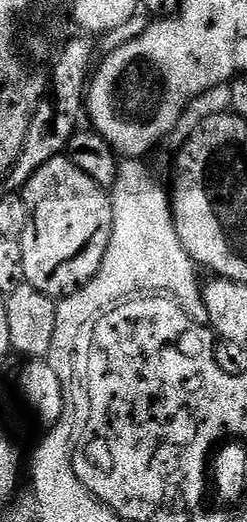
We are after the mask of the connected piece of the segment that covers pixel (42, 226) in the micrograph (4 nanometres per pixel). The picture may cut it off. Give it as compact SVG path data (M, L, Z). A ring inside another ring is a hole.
M58 156L31 176L23 197L29 209L29 226L20 236L26 283L54 300L83 289L99 272L111 240L112 208L106 187L75 168L69 157Z

